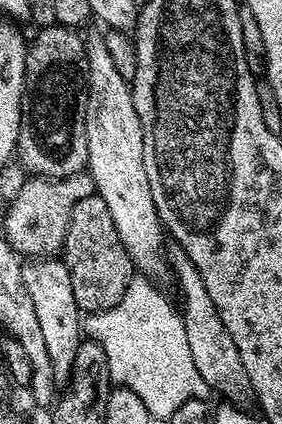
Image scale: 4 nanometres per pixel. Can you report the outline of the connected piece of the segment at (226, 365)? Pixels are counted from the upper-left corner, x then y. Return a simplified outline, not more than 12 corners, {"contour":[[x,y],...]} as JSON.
{"contour":[[169,252],[192,362],[211,392],[252,399],[240,349],[204,277]]}

